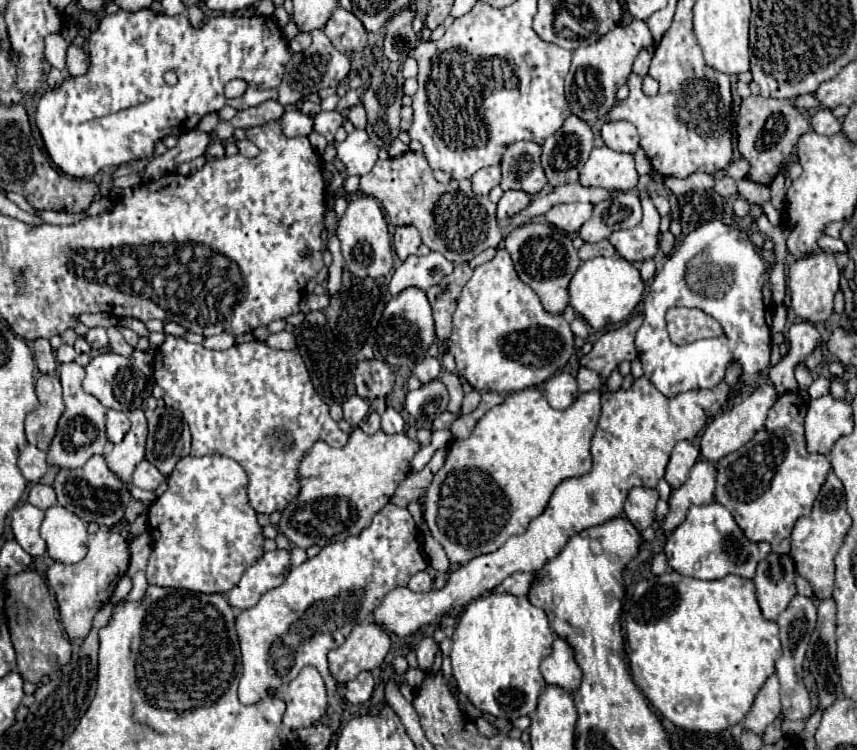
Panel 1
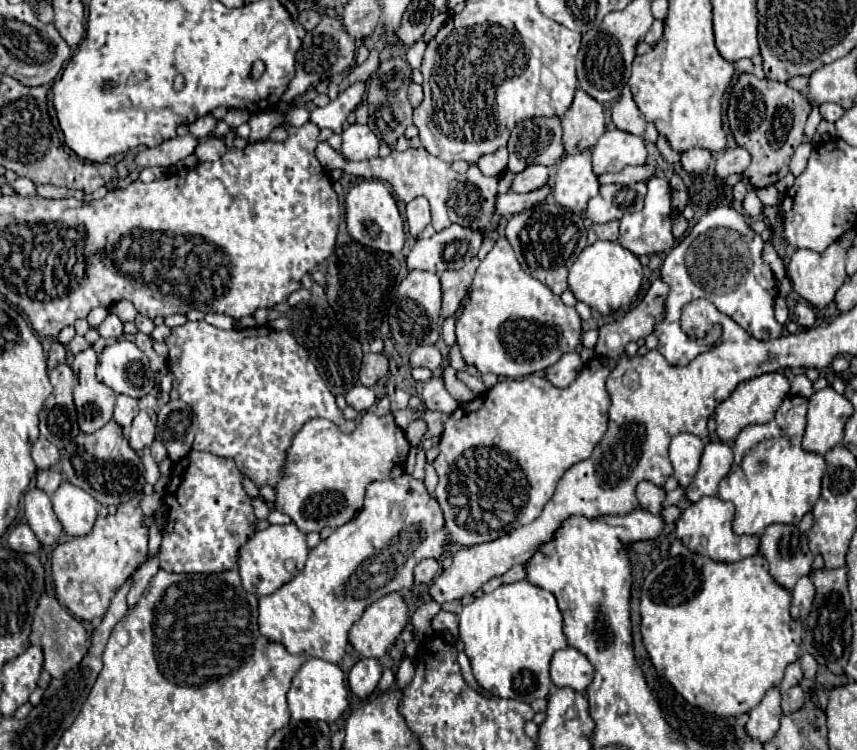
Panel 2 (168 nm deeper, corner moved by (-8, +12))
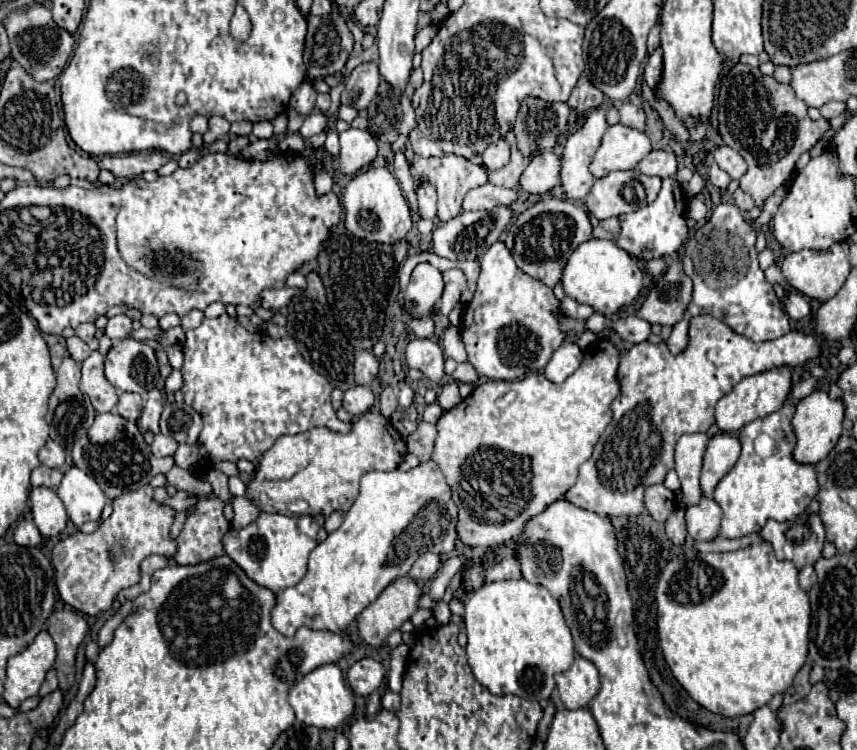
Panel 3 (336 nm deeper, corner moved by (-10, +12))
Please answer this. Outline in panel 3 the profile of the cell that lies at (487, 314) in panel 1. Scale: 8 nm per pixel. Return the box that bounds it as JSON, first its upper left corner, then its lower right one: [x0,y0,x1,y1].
[462,242,566,380]

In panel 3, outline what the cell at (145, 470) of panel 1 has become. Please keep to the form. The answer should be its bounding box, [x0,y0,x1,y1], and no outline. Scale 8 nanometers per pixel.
[152,434,178,456]

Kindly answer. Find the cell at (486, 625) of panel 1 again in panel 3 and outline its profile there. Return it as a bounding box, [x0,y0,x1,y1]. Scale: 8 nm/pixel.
[464,578,574,700]

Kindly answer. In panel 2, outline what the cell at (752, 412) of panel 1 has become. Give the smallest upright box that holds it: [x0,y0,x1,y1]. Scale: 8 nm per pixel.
[714,372,790,442]

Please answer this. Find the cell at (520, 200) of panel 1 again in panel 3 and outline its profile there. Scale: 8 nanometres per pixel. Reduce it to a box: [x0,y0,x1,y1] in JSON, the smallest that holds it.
[520,152,560,194]

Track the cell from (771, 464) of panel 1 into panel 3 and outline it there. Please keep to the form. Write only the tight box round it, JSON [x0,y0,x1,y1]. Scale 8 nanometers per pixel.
[714,442,818,538]

